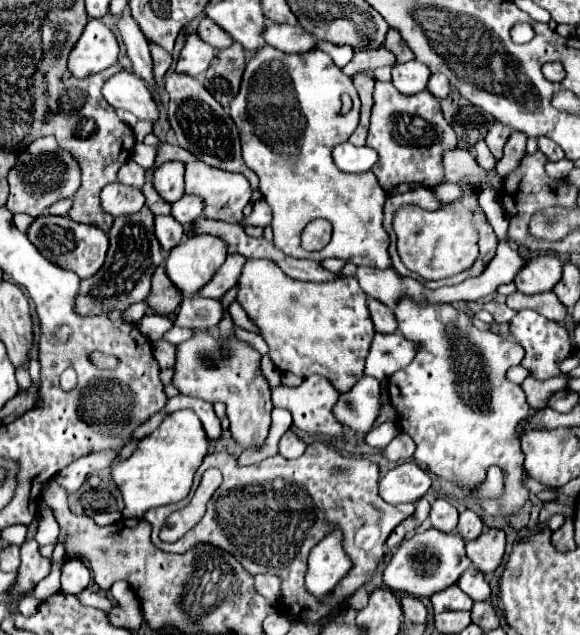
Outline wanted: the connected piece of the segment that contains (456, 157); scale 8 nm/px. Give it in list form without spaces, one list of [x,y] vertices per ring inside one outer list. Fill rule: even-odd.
[[[448,149],[442,153],[442,167],[444,167],[444,181],[458,183],[462,177],[468,177],[472,185],[478,183],[478,187],[491,186],[498,193],[502,191],[502,177],[486,177],[486,171],[474,163],[472,155],[462,149]]]

